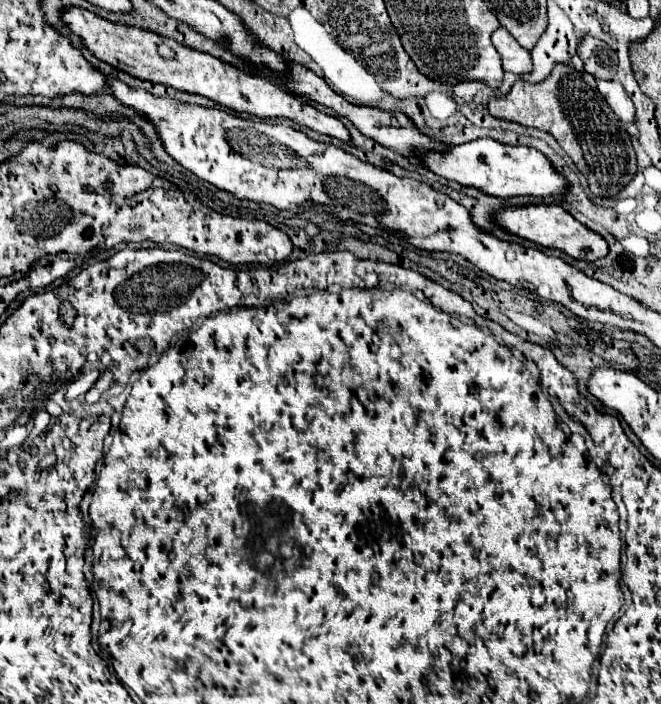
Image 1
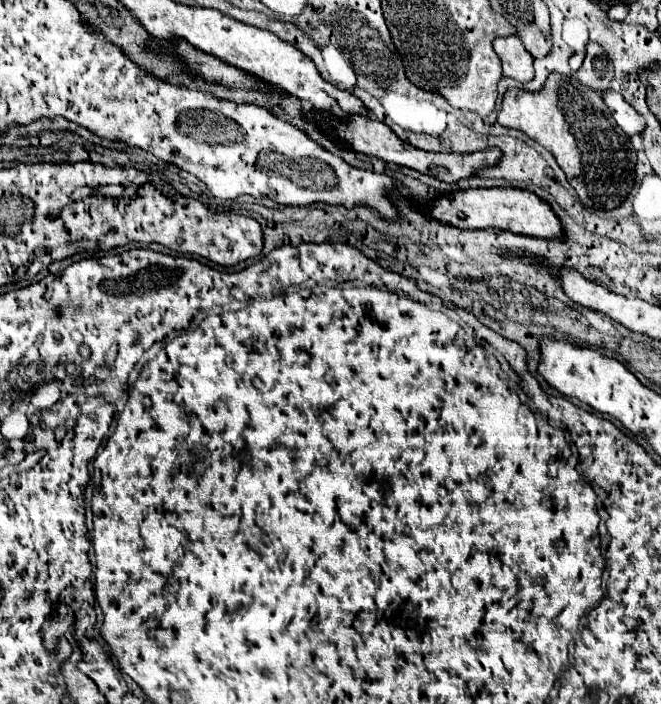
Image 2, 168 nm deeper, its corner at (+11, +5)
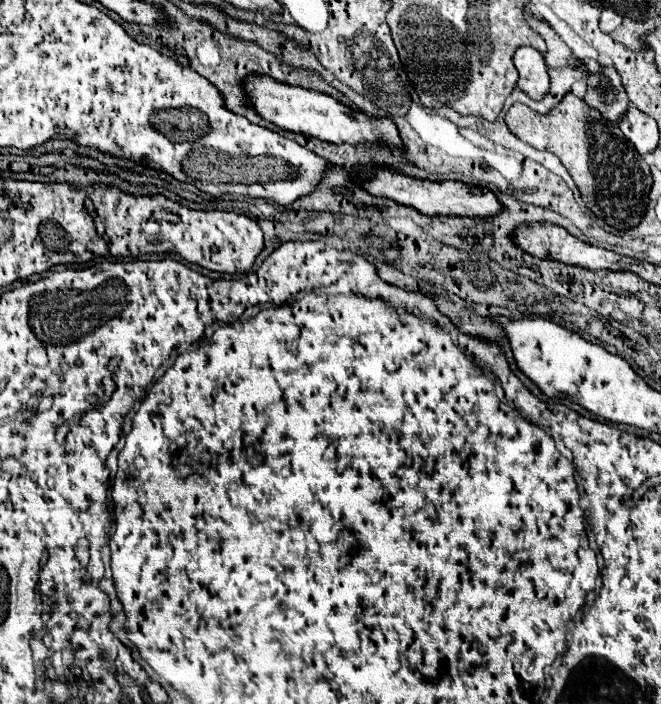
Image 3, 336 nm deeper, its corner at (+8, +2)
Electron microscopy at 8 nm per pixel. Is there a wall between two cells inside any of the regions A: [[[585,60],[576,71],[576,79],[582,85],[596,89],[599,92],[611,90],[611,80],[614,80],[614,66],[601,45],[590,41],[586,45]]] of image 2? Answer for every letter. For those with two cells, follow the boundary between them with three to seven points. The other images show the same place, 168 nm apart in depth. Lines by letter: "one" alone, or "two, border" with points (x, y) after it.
A: one

